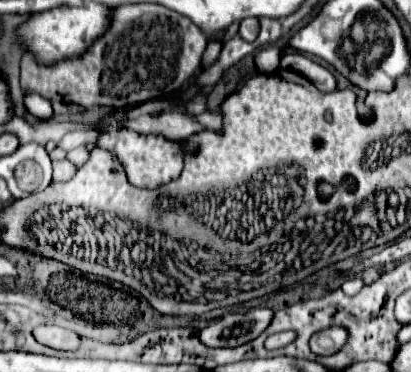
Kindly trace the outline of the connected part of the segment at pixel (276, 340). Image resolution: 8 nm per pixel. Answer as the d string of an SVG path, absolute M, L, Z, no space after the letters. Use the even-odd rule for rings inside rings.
M293 330L279 332L279 334L269 336L267 342L265 342L265 346L267 346L267 348L281 348L281 346L285 346L287 342L291 342L291 340L295 340L295 338L297 338L297 332L293 332Z

